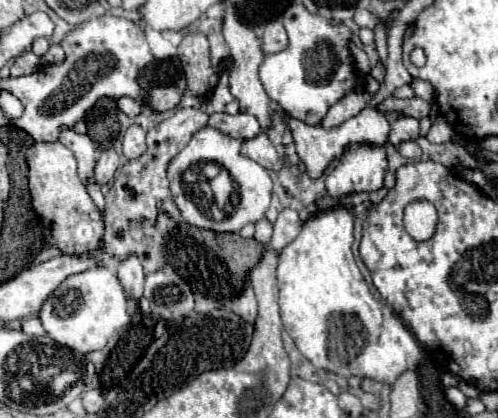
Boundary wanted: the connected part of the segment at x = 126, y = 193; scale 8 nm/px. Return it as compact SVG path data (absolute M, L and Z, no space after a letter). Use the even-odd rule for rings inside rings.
M178 108L174 112L174 116L162 120L156 128L152 128L148 132L148 150L136 158L130 160L118 174L118 178L114 180L112 188L106 192L106 212L104 212L104 222L106 222L106 230L104 230L104 248L110 256L122 260L130 254L138 254L138 258L142 258L144 270L146 272L154 272L158 270L158 266L164 266L164 250L162 250L162 242L166 238L166 234L176 228L182 222L180 210L176 208L172 194L168 190L168 178L166 178L166 166L170 162L170 158L174 158L174 154L178 154L178 150L182 150L182 146L186 146L186 142L192 138L194 132L198 132L200 128L204 128L208 122L208 114L202 108Z

